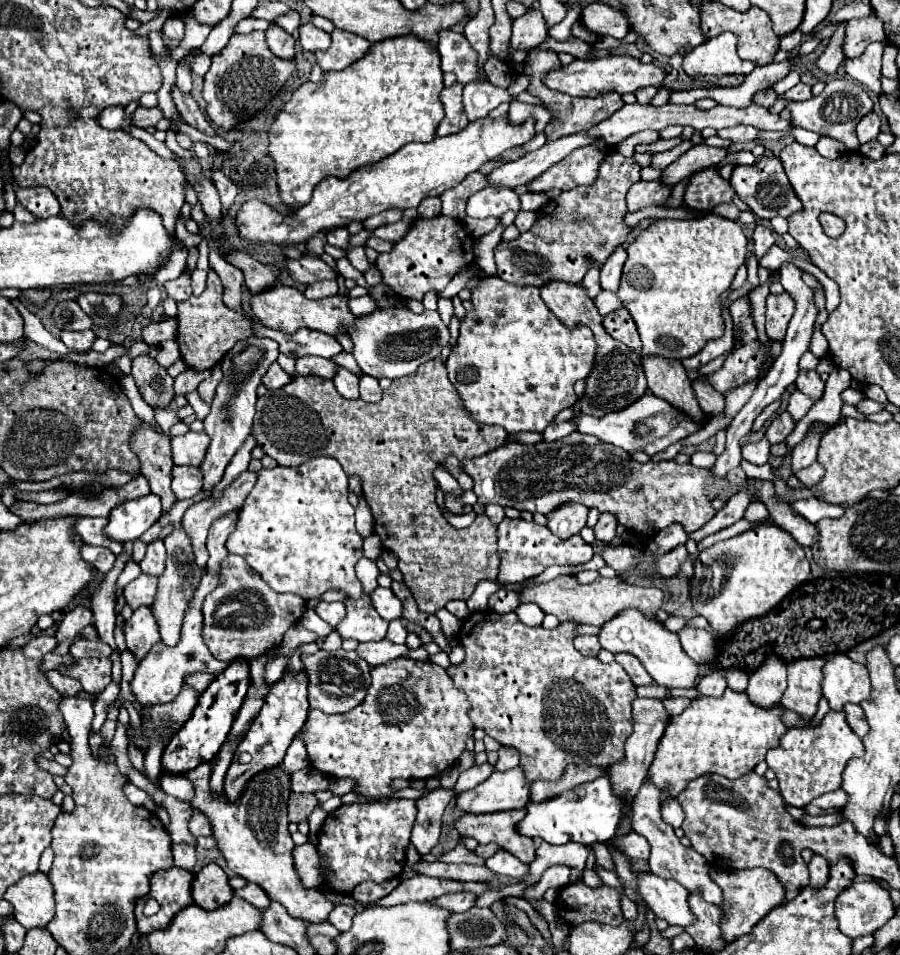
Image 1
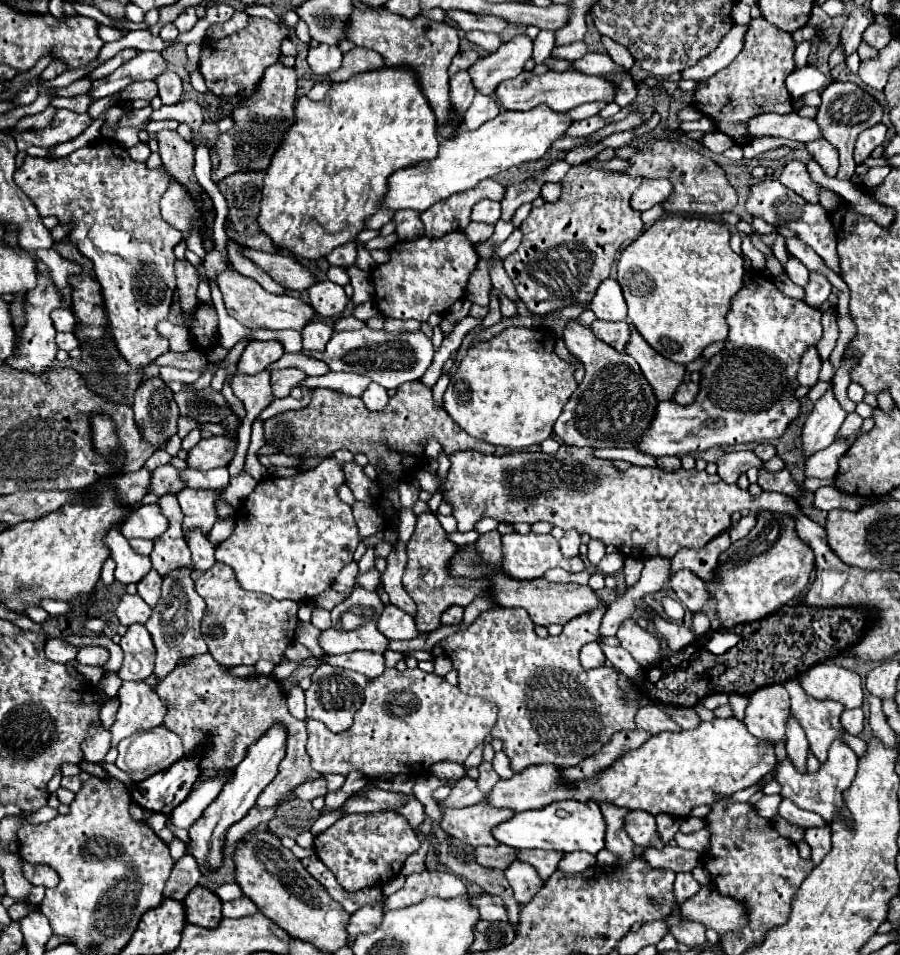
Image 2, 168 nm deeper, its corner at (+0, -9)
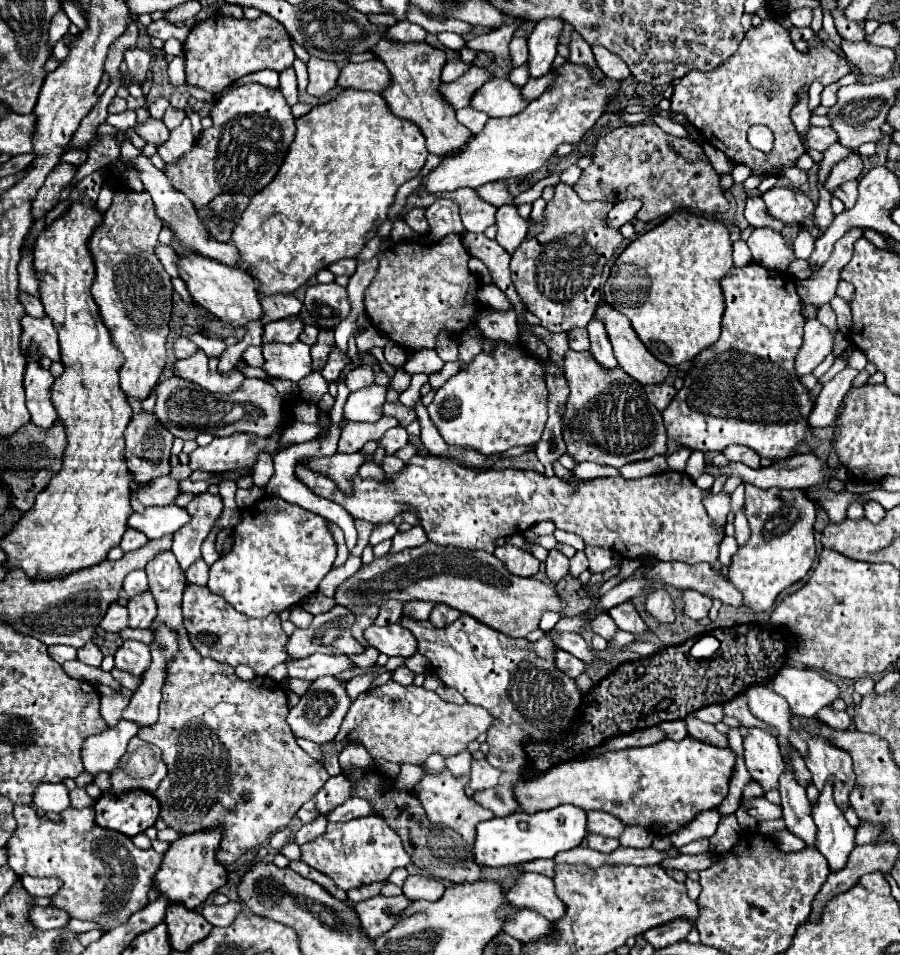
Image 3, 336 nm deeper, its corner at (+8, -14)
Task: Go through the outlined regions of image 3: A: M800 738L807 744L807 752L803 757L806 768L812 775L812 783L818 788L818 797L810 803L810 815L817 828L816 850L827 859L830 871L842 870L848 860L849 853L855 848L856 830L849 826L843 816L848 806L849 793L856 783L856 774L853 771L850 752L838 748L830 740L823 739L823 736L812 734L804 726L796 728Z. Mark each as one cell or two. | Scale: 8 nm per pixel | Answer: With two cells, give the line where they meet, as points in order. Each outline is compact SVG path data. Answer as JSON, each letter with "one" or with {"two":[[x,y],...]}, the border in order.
{"A":{"two":[[820,791],[823,784],[830,777],[834,781],[833,799],[843,811]]}}

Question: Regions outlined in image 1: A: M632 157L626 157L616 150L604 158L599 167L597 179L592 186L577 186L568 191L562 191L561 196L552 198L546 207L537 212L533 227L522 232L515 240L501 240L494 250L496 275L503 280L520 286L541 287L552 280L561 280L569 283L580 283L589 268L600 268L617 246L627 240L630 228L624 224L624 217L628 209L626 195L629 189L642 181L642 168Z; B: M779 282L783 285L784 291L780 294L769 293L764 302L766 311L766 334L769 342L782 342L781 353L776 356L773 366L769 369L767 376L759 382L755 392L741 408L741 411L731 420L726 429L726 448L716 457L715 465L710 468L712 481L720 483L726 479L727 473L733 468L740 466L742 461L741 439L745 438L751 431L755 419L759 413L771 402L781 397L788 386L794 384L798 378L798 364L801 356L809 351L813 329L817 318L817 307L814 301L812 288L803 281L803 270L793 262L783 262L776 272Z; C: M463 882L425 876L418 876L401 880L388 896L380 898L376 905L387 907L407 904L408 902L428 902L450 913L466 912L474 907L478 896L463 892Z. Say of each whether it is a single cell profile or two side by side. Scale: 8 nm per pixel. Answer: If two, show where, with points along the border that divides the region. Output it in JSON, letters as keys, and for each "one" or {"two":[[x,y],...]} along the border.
{"A":"one","B":{"two":[[784,291],[786,290],[794,299],[794,309],[788,321],[782,343]]},"C":{"two":[[462,891],[445,893],[429,900]]}}

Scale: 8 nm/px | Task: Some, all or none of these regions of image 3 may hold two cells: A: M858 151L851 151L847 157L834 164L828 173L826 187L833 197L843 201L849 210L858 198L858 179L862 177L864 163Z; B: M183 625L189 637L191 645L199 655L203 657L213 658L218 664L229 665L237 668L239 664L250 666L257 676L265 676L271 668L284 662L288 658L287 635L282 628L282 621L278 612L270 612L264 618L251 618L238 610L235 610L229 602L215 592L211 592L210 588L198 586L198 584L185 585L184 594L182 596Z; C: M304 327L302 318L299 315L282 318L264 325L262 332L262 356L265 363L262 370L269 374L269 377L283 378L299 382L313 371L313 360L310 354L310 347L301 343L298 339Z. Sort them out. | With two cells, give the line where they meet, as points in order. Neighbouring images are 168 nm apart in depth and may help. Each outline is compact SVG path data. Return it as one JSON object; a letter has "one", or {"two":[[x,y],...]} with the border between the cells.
{"A":{"two":[[857,179],[843,181],[832,192]]},"B":"one","C":{"two":[[297,338],[291,343],[273,342],[262,347]]}}

